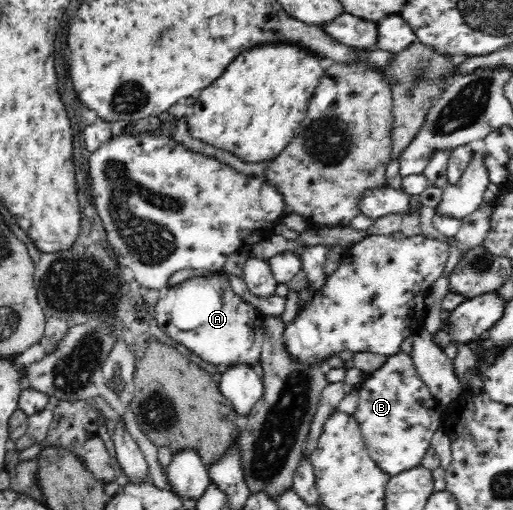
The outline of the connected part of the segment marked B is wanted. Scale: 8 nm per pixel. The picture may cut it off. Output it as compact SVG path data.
M400 351L388 356L387 361L362 383L358 393L358 405L354 416L359 424L367 451L375 464L389 477L395 477L402 471L419 466L427 449L430 448L433 434L441 428L443 414L439 401L431 395L429 388L419 379L409 353L404 354Z

